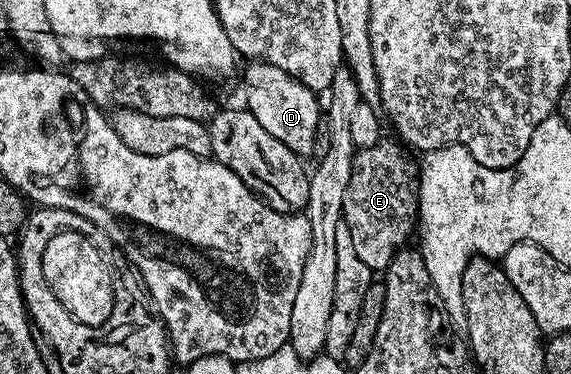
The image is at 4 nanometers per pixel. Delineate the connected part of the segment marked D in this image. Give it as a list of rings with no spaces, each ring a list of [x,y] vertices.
[[[253,59],[246,65],[249,66],[245,69],[244,108],[255,115],[259,124],[266,131],[271,131],[279,143],[283,143],[298,157],[308,158],[308,153],[313,149],[313,140],[317,137],[317,120],[320,122],[323,117],[322,110],[317,110],[318,94],[271,63]]]

